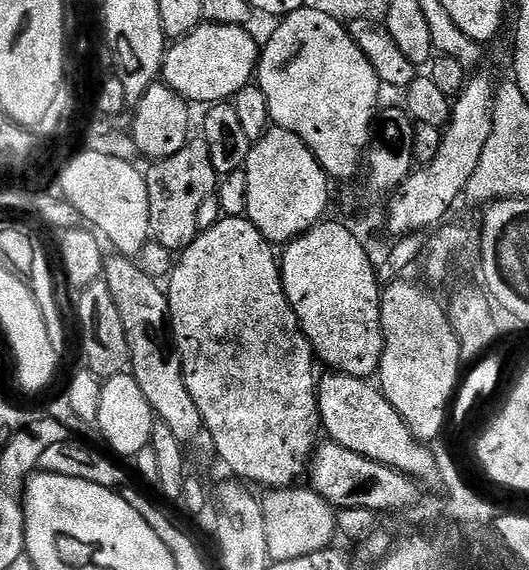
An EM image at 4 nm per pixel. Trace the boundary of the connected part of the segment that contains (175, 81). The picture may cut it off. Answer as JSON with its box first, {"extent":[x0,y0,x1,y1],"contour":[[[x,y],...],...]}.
{"extent":[162,22,261,104],"contour":[[[204,22],[191,30],[182,38],[177,38],[167,47],[164,56],[164,69],[162,81],[167,84],[178,96],[187,98],[189,103],[204,102],[203,104],[215,104],[225,100],[235,99],[235,94],[247,84],[253,81],[258,70],[258,59],[261,47],[256,46],[254,39],[248,35],[249,31],[243,26],[221,26],[219,22]]]}

